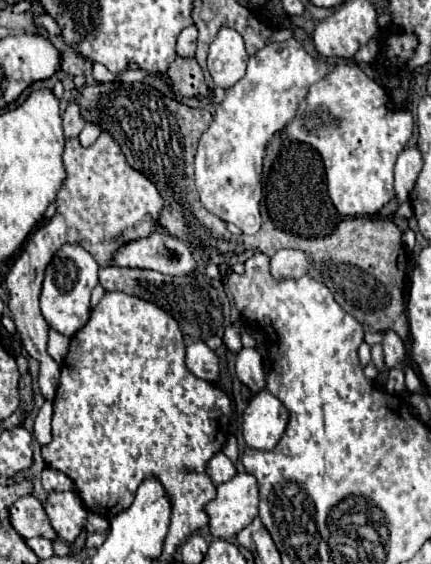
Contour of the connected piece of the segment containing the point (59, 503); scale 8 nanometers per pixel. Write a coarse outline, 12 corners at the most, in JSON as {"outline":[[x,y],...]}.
{"outline":[[75,491],[49,493],[45,511],[73,545],[87,523]]}

